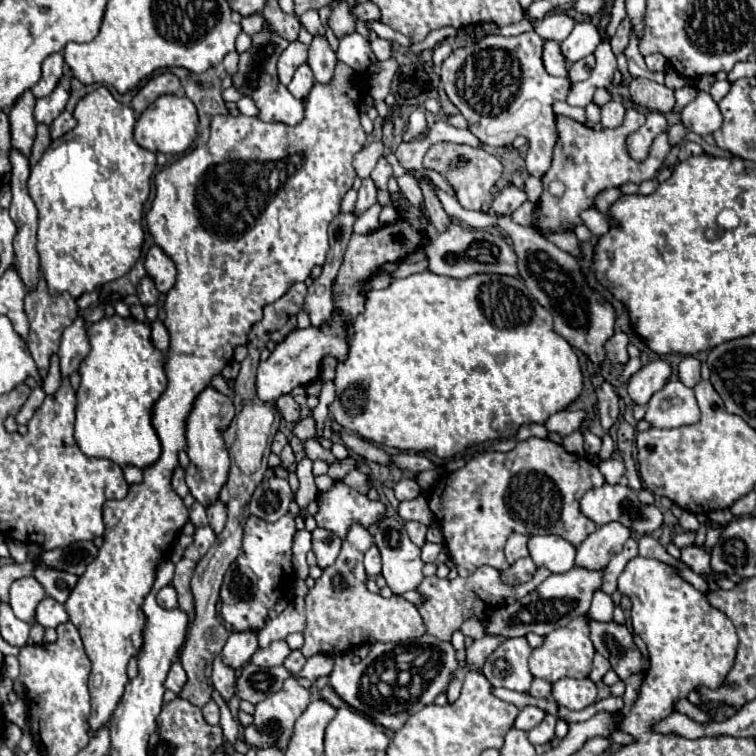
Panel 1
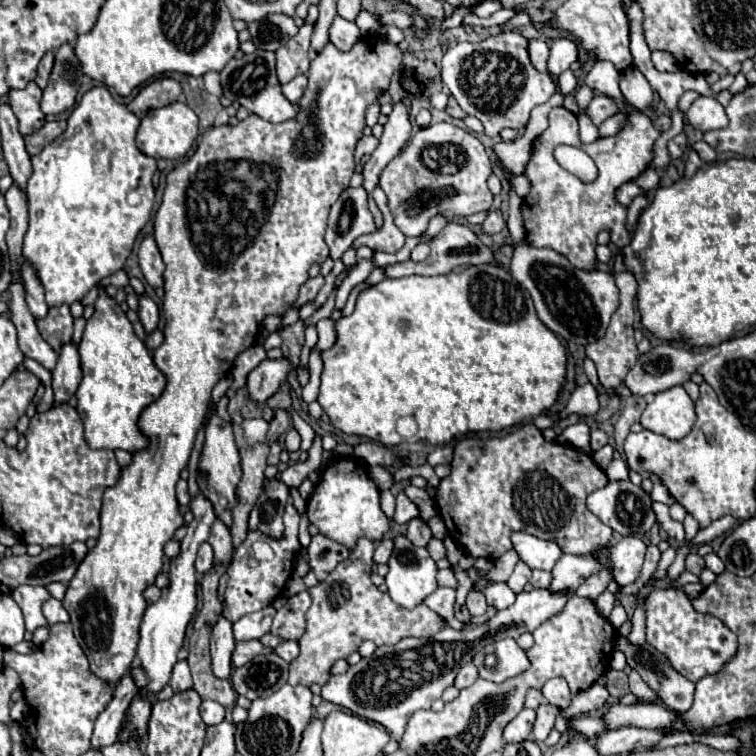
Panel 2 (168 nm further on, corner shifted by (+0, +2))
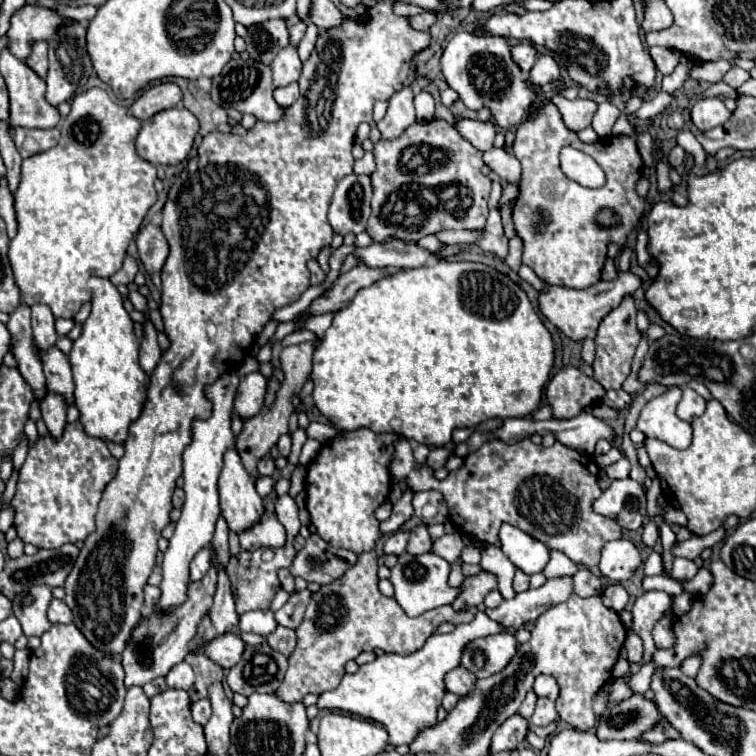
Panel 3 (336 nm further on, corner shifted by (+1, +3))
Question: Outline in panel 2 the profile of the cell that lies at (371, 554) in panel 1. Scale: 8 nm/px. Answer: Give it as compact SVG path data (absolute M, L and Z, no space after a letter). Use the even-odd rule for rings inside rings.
M383 538L383 540L377 544L373 558L375 558L377 564L387 564L391 552L393 552L393 540L391 540L391 538Z

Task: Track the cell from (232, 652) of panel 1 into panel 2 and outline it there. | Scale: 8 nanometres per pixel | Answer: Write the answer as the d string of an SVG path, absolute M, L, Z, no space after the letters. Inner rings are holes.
M267 606L259 612L253 612L249 616L243 616L241 620L237 620L233 624L233 634L235 634L235 640L241 642L241 640L253 640L253 638L261 638L263 634L267 634L271 630L271 622L273 622L273 616L275 616L275 608L273 606Z

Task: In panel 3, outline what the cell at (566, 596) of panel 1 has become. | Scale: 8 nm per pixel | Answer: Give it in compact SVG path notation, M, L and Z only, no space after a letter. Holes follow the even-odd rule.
M476 611L470 623L456 625L452 633L430 635L426 643L414 653L382 653L374 661L360 665L354 675L346 673L336 689L326 691L318 697L316 705L320 709L340 709L382 723L390 735L386 749L408 745L416 737L416 731L422 731L424 727L436 723L436 709L446 693L444 677L448 671L460 665L464 647L474 639L496 635L502 631L504 625L492 621L484 611Z

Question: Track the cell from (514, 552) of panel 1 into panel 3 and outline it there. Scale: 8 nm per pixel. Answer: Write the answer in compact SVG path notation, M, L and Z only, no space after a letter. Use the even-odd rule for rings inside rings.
M480 571L476 575L468 575L468 577L464 577L460 595L454 599L452 607L456 611L462 607L478 607L484 601L484 595L492 589L498 589L498 579L494 573Z

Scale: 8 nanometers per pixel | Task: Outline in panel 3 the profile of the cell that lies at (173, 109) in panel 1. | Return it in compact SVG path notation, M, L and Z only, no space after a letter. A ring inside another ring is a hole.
M176 105L172 109L164 109L152 115L150 119L142 121L142 129L136 137L136 151L142 159L154 165L156 163L158 165L178 165L190 155L196 133L198 133L198 119L184 105Z

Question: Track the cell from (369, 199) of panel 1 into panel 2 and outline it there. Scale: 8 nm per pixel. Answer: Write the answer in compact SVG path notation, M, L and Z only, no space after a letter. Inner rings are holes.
M403 102L393 104L393 112L389 114L383 126L383 134L379 138L379 146L371 154L369 162L363 166L363 176L365 176L363 188L367 192L371 192L377 186L381 170L389 164L389 160L393 160L401 152L403 144L411 138L411 130L413 128L411 128L407 106Z

